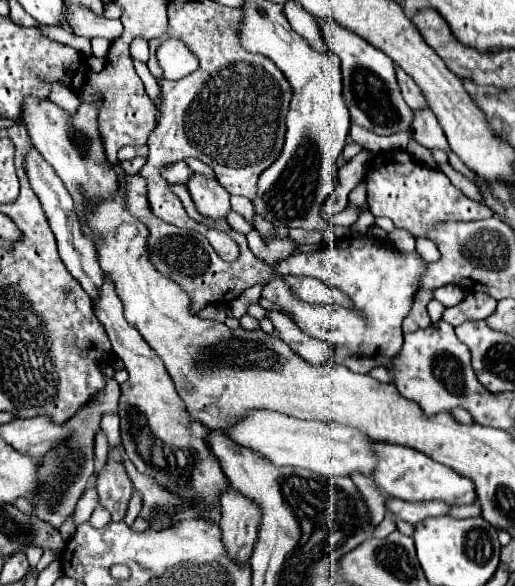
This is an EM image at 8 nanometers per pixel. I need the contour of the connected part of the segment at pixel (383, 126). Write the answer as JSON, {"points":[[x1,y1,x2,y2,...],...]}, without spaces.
{"points":[[321,20,321,30,327,46,341,60,343,72,343,100,351,112,351,120,375,134,395,134,397,130,411,130,413,110,403,102,393,60,371,46,367,40,357,36,355,32,339,26,337,22]]}

